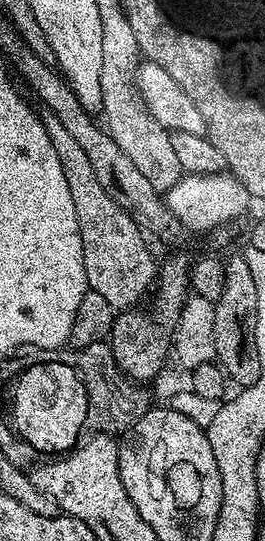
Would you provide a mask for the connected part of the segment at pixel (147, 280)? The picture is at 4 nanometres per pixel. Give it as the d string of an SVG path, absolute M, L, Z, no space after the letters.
M49 114L44 117L44 122L59 162L63 166L67 190L71 190L71 202L75 202L75 218L79 218L79 251L81 269L85 272L84 283L95 294L107 298L113 309L132 309L140 305L137 303L141 299L144 301L147 293L154 287L159 260L153 257L153 252L149 249L150 241L146 233L142 232L137 223L114 202L111 194L103 190L99 178L95 178L95 170L91 170L91 162L87 162L87 154L83 154L79 142L75 142L75 138L71 138L71 134L63 130L59 118Z

